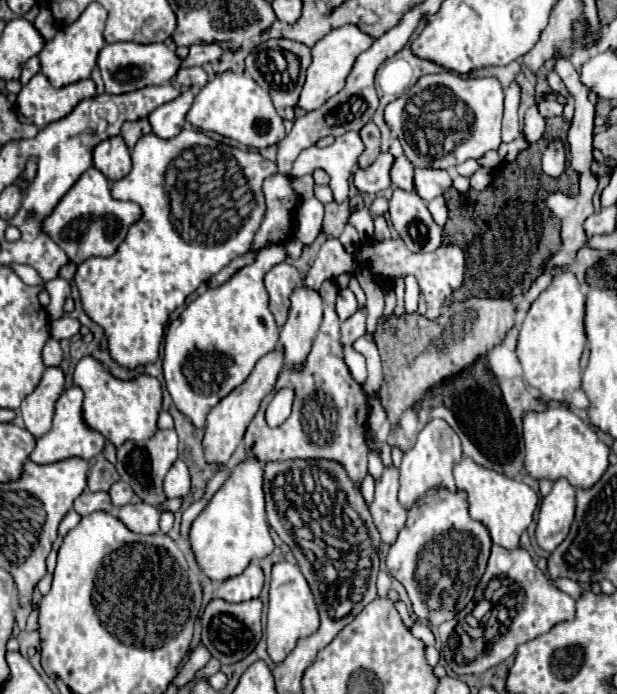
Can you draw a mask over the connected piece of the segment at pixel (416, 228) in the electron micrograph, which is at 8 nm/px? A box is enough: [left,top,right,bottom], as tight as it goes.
[388,189,442,253]

